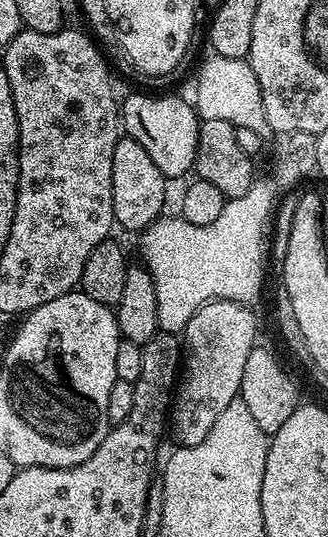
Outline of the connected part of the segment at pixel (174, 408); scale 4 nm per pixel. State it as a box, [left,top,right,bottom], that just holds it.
[168,301,258,448]

